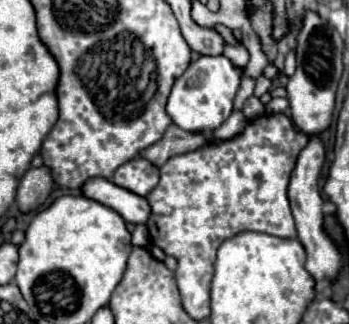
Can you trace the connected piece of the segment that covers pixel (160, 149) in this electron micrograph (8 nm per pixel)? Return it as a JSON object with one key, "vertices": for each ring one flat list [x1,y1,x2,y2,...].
{"vertices":[[169,125,165,135,155,145,139,151,137,157,151,161,155,167,161,167,169,157,195,151,205,143,207,143,207,135,193,135,189,131,181,131,177,125]]}

